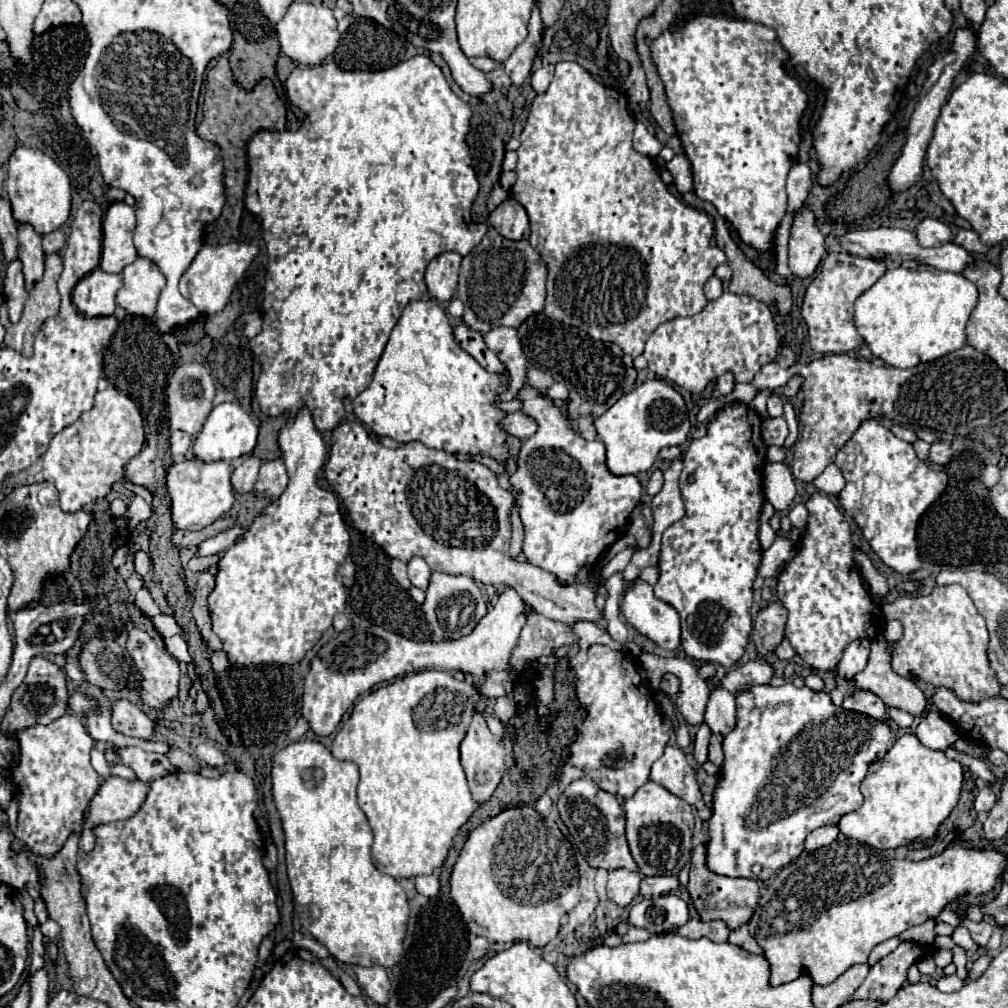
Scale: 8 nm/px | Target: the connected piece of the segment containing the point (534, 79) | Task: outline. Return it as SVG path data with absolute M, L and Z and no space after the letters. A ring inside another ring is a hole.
M541 66L537 68L533 74L531 74L531 86L535 92L545 92L551 84L551 78L553 78L553 70L551 66Z

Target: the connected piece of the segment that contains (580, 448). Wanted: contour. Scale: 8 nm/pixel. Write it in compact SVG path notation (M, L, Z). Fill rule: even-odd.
M523 386L515 398L523 402L521 412L537 422L537 432L523 440L517 470L509 476L525 528L523 556L551 572L557 582L585 584L601 554L625 534L627 518L641 498L641 484L631 474L613 476L605 466L603 444L577 436L571 420L547 394Z

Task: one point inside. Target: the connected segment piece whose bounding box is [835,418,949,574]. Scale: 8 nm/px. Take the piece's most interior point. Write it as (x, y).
(888, 488)

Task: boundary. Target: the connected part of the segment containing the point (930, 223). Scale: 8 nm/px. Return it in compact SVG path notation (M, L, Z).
M937 218L921 220L915 234L917 234L917 240L921 246L941 246L941 244L953 240L951 228L943 222L939 222Z

